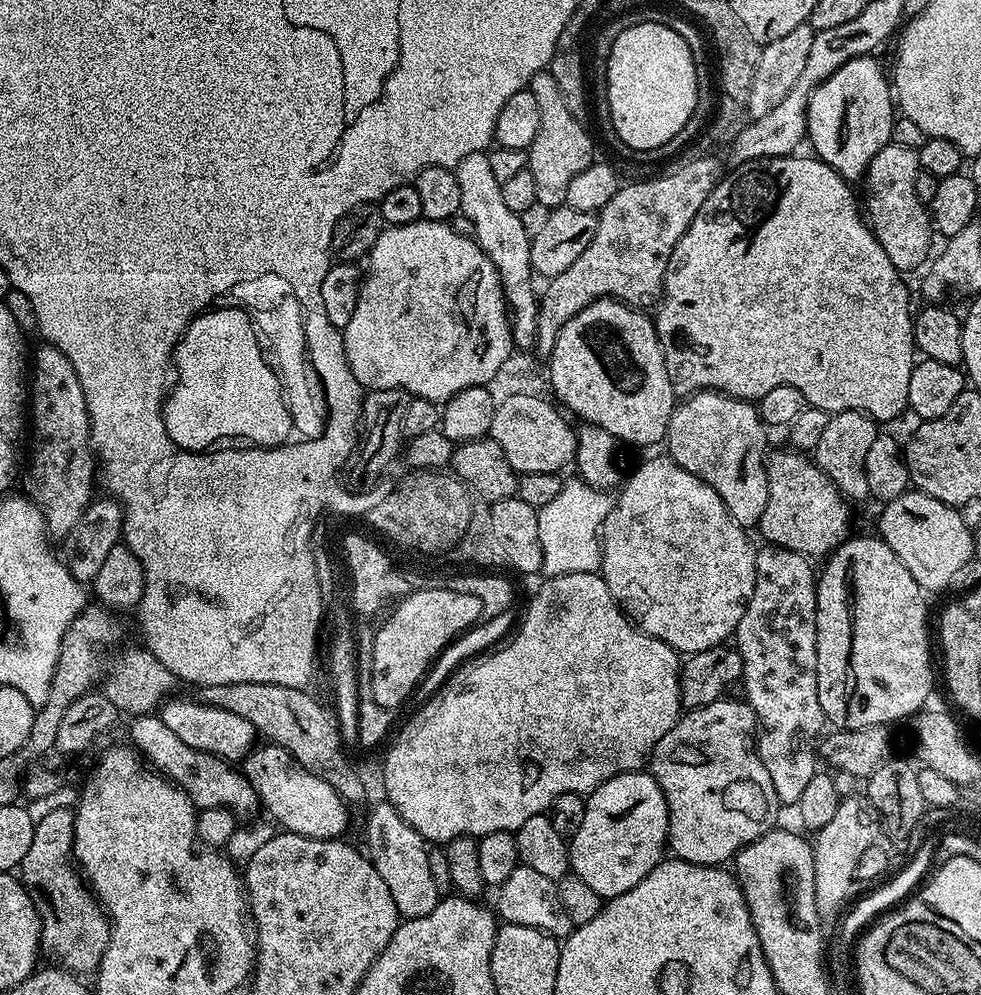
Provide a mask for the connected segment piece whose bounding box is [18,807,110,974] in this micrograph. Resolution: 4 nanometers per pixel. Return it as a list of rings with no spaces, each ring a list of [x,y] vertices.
[[[52,808],[35,821],[34,838],[26,858],[22,858],[18,879],[30,894],[40,919],[40,943],[45,953],[53,956],[59,967],[73,974],[95,973],[108,949],[110,921],[74,863],[73,809]]]

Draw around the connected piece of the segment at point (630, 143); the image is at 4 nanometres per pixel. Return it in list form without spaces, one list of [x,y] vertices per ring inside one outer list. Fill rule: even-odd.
[[[654,21],[638,22],[614,38],[613,49],[610,50],[608,58],[606,114],[612,119],[612,128],[616,131],[617,138],[626,147],[632,148],[633,153],[662,146],[686,126],[687,120],[694,114],[699,94],[696,60],[697,57],[683,41],[683,37],[668,24]]]

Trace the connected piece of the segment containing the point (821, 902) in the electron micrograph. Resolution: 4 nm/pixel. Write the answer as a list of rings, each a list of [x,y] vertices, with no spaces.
[[[867,795],[843,797],[834,818],[814,836],[814,886],[821,917],[834,915],[851,898],[856,884],[864,884],[887,870],[888,844],[890,837]]]

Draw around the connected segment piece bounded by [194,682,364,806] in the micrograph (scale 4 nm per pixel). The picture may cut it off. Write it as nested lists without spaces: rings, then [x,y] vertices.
[[[230,682],[222,686],[200,686],[195,692],[196,703],[230,710],[230,714],[246,718],[246,722],[253,724],[265,741],[285,748],[302,767],[330,782],[345,804],[355,806],[363,802],[364,784],[344,753],[346,745],[340,736],[337,717],[329,709],[328,713],[311,696],[311,691],[270,682]]]

